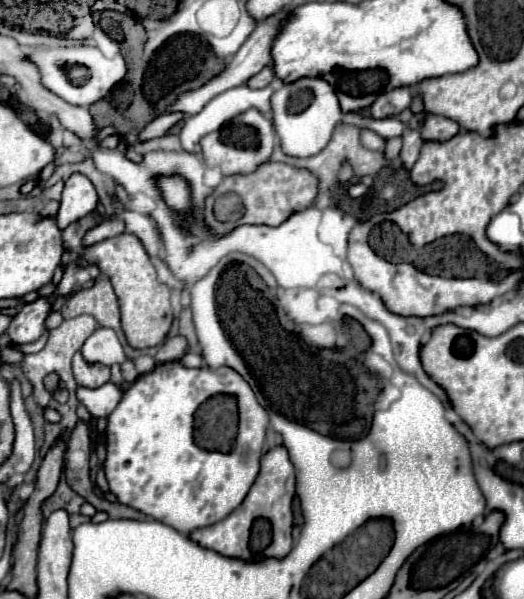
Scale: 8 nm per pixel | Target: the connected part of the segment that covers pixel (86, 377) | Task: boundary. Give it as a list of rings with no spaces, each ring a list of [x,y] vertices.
[[[80,352],[74,354],[72,358],[72,370],[78,386],[86,388],[100,388],[102,384],[110,382],[110,366],[104,364],[88,364]]]

